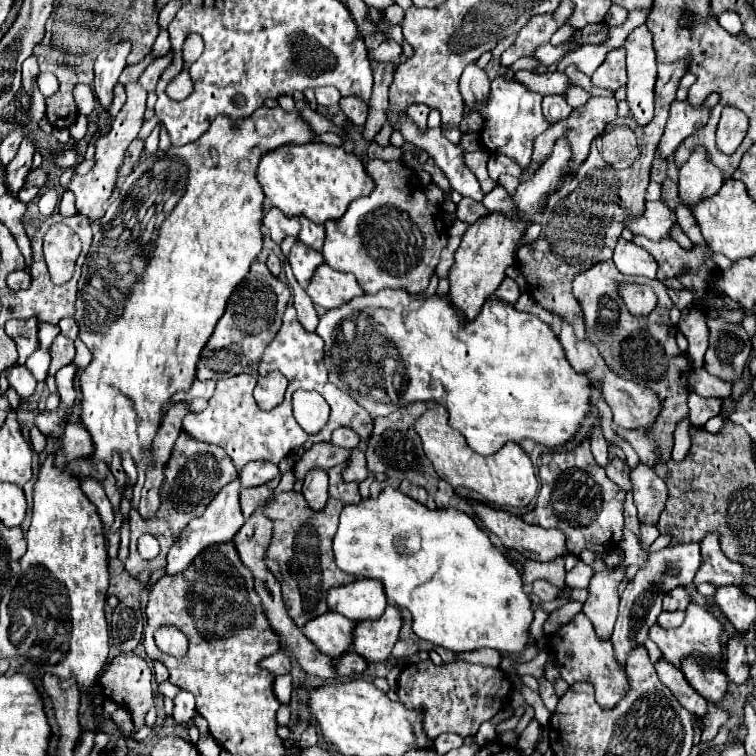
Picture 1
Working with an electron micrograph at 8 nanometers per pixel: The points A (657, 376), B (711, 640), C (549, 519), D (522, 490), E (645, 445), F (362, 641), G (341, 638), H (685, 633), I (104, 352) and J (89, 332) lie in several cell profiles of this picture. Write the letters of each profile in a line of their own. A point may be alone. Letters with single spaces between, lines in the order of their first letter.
A E
B H
C
D
F
G
I J

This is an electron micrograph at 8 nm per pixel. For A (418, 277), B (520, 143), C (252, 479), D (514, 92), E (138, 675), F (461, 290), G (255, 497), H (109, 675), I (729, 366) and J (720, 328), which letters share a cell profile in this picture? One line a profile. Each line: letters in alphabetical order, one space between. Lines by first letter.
A
B D
C
E H
F
G
I J

